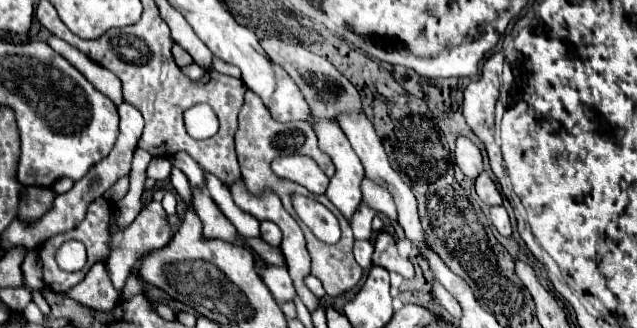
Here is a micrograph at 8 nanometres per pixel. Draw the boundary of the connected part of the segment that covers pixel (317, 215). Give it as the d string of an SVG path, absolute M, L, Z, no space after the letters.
M294 193L292 195L292 205L298 217L304 221L304 225L324 243L334 245L340 241L340 225L338 219L316 199L304 197Z

